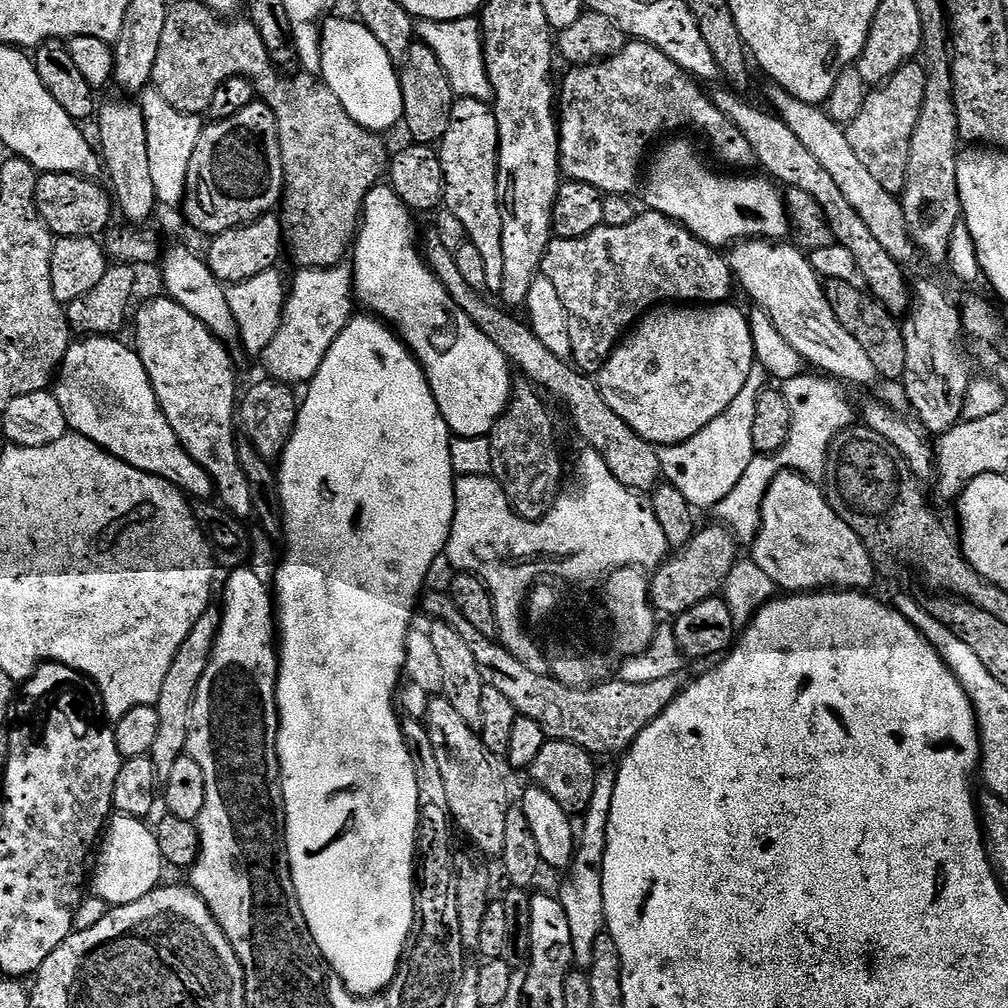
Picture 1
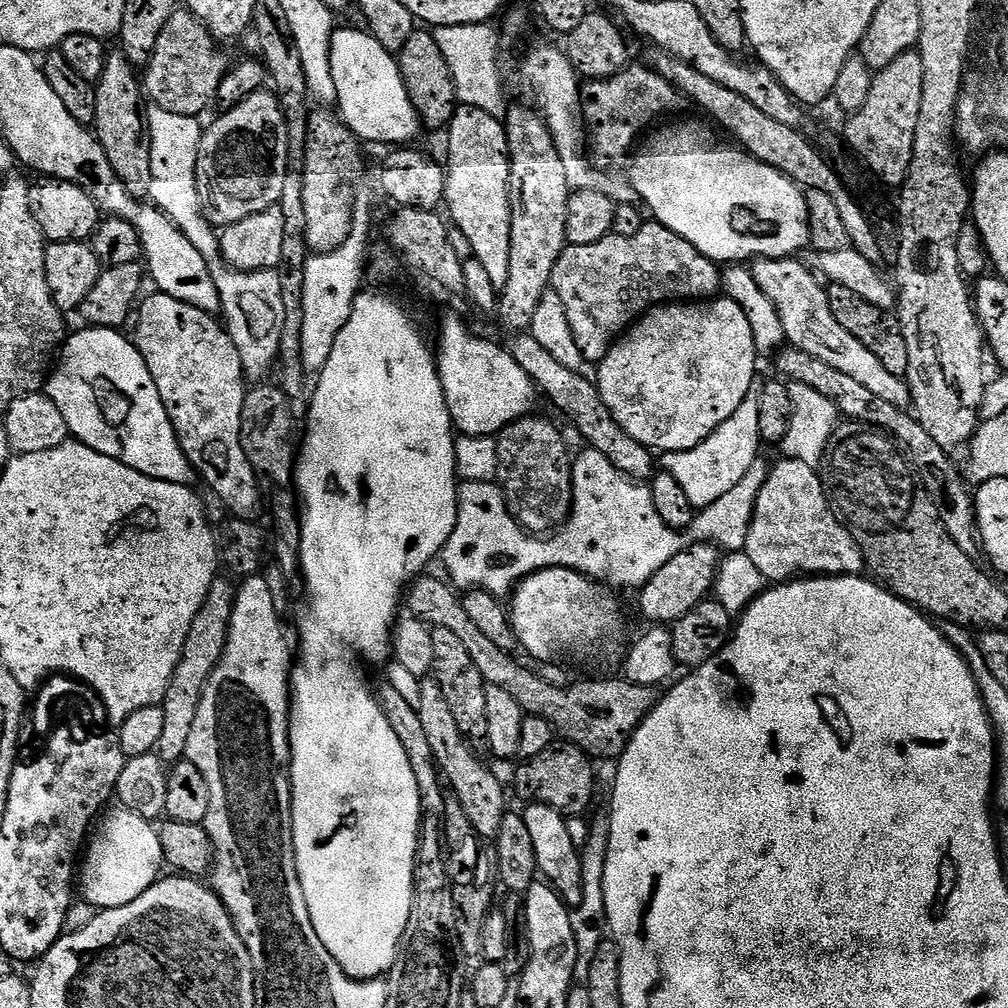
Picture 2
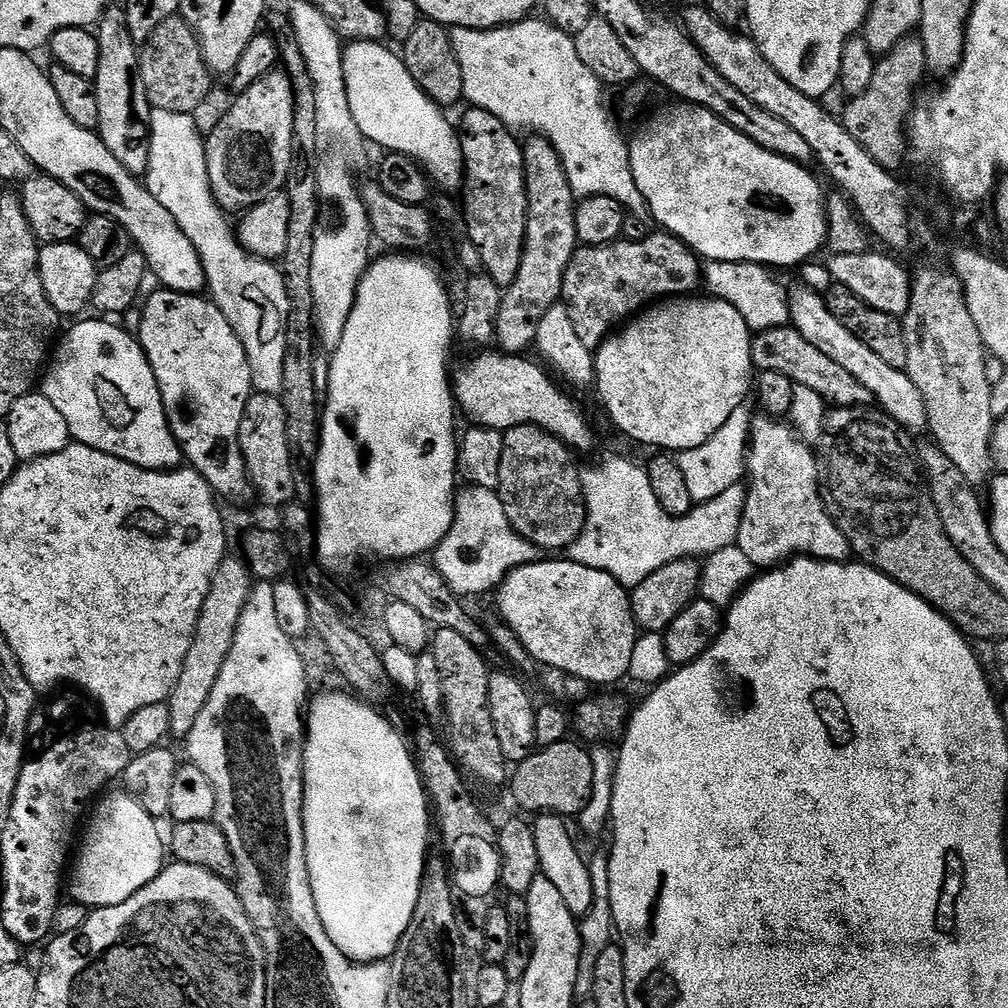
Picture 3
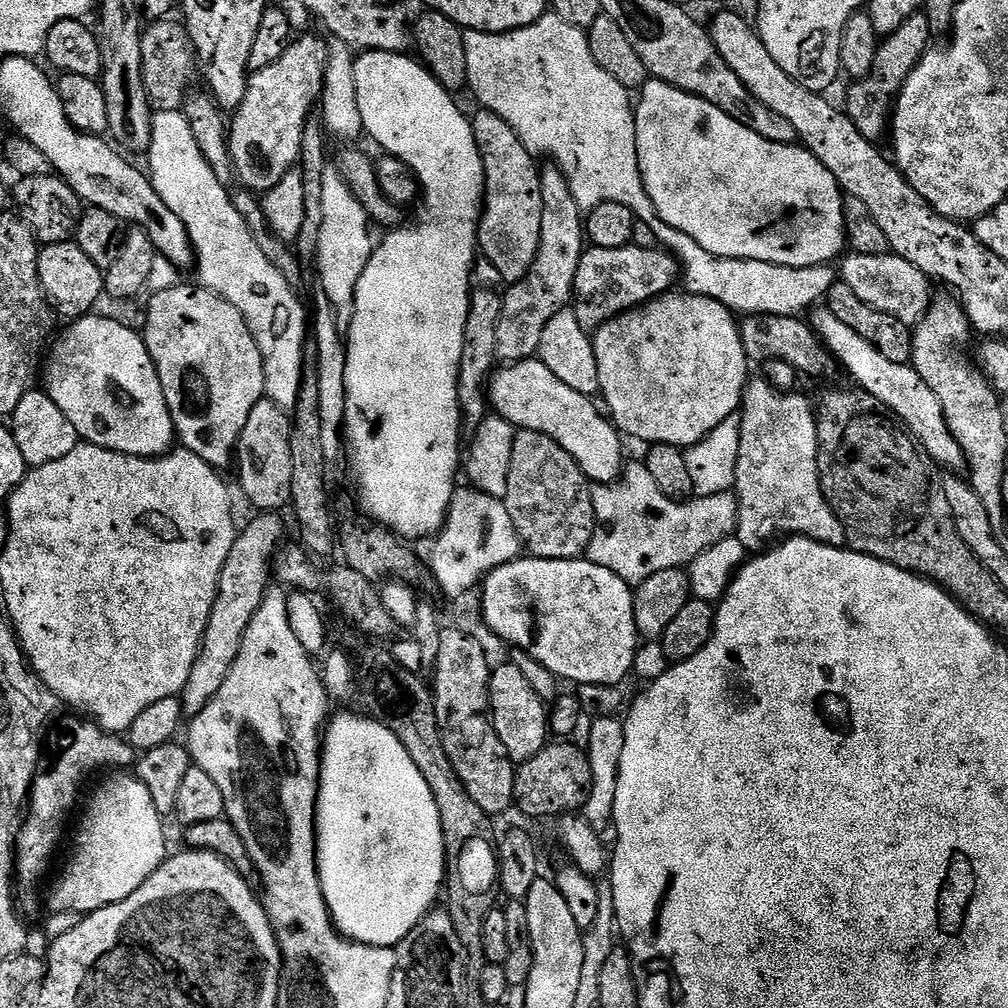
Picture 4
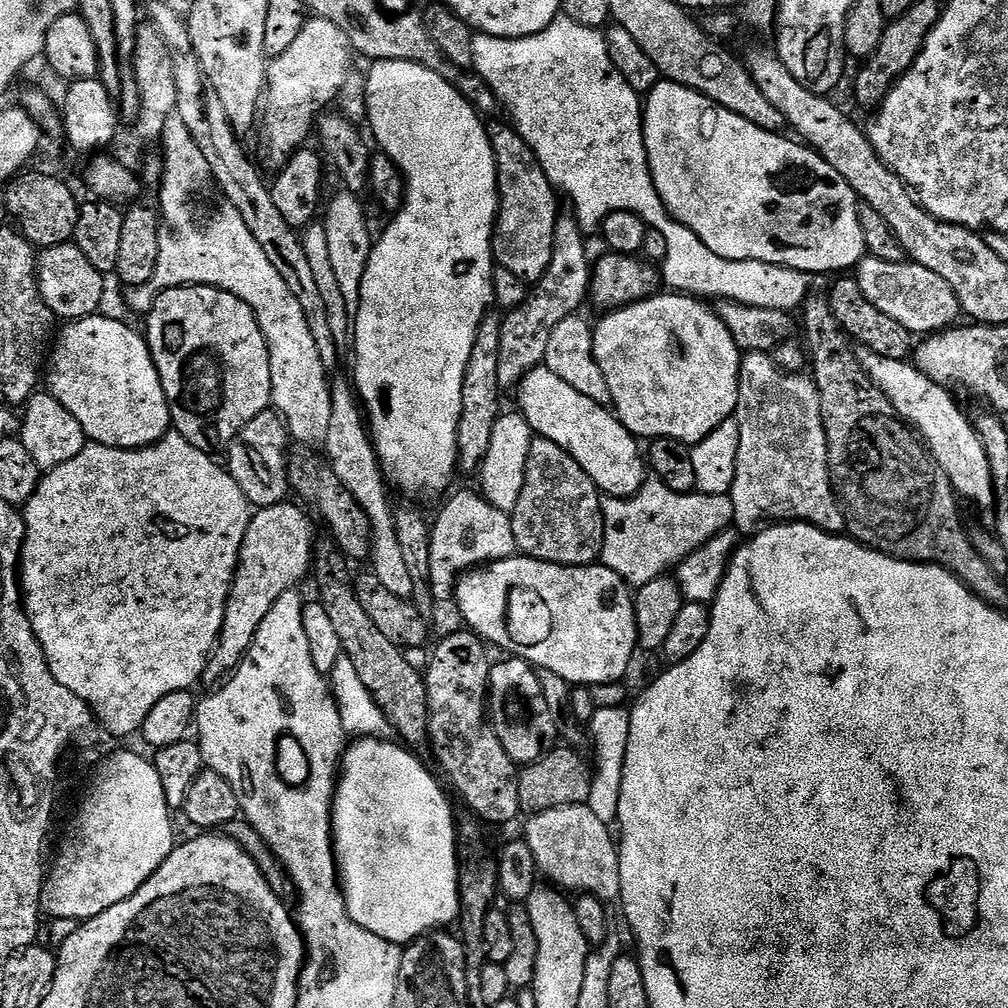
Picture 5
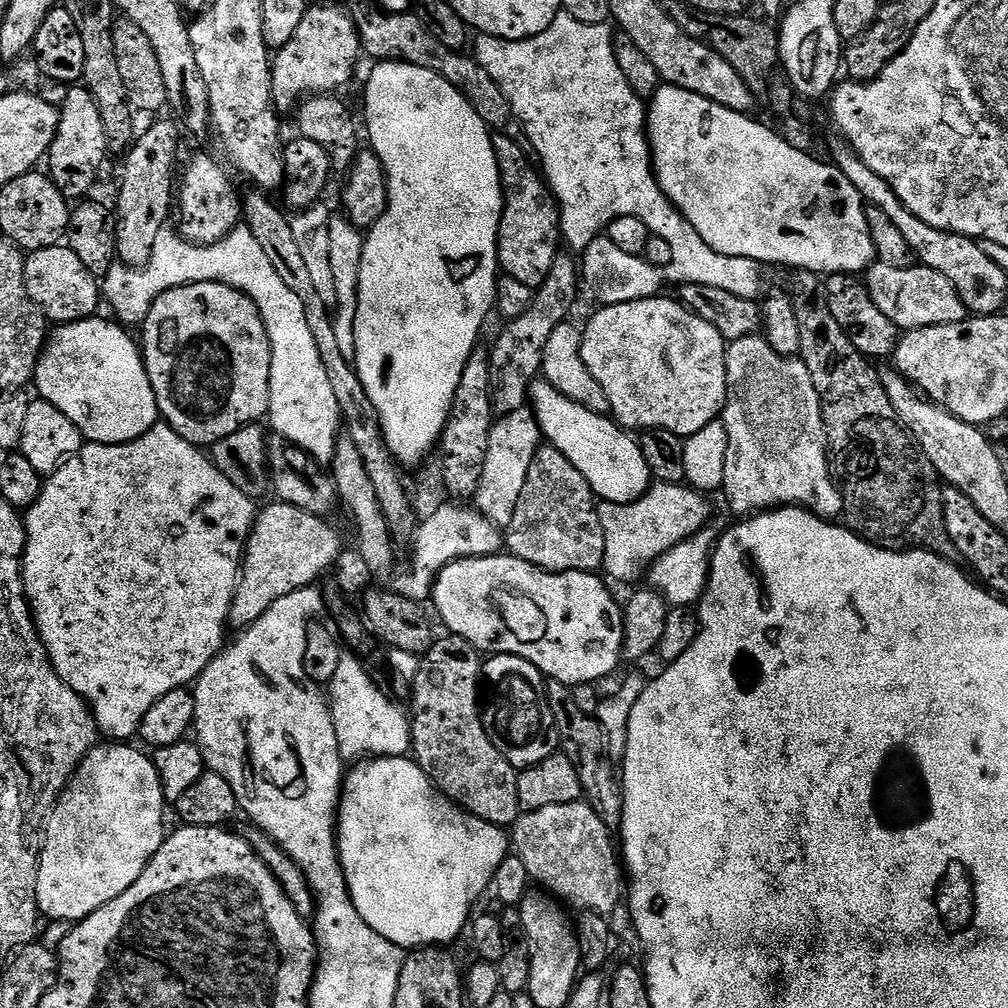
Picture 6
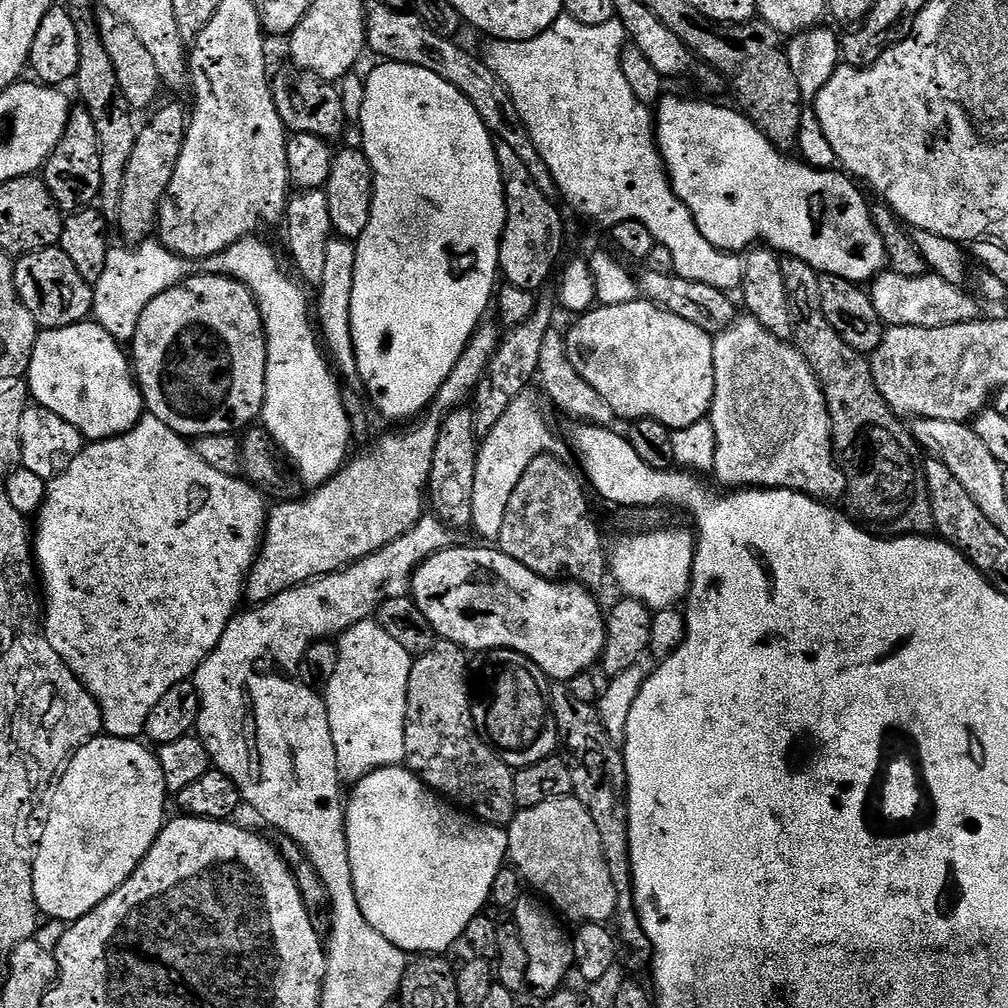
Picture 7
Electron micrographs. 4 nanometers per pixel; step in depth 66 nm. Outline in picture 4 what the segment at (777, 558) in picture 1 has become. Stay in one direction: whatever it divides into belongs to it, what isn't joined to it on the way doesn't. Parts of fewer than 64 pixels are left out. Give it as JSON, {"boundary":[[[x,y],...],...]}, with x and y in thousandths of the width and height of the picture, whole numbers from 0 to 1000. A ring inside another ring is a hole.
{"boundary":[[[757,375],[745,377],[741,378],[742,386],[740,384],[737,386],[736,404],[732,409],[734,441],[728,481],[728,488],[732,493],[728,529],[730,535],[736,538],[739,546],[754,546],[771,534],[783,532],[799,532],[813,540],[822,540],[824,544],[838,543],[839,533],[835,518],[821,501],[821,495],[817,493],[817,487],[813,481],[812,452],[814,438],[811,410],[796,394],[790,393],[791,391],[785,388],[774,389]]]}

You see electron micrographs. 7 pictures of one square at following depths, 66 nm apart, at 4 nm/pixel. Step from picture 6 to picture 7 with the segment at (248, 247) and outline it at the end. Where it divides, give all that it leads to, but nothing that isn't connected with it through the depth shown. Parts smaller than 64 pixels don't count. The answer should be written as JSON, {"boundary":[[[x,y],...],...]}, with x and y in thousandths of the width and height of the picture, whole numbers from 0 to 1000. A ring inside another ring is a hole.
{"boundary":[[[258,236],[237,238],[223,250],[201,259],[200,266],[203,271],[228,274],[240,280],[254,295],[258,313],[262,314],[262,330],[266,332],[264,391],[260,410],[261,416],[266,416],[264,429],[275,441],[280,442],[281,451],[292,461],[297,475],[309,482],[316,482],[341,463],[346,451],[345,440],[350,439],[348,423],[340,405],[339,385],[333,382],[334,370],[315,336],[314,326],[313,329],[310,326],[312,313],[310,310],[306,311],[303,287],[278,267],[269,244],[254,237]],[[144,240],[138,244],[108,245],[105,252],[105,268],[93,283],[91,309],[94,320],[100,321],[113,336],[131,339],[139,322],[141,312],[157,292],[167,290],[183,281],[188,270],[188,259],[182,254],[167,250],[158,240]]]}

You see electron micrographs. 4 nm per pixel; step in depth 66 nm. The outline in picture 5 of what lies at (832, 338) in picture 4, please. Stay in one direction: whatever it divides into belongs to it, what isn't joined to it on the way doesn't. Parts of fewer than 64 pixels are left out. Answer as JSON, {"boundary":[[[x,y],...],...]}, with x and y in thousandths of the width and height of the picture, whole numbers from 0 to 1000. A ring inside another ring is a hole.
{"boundary":[[[874,356],[859,372],[871,386],[878,398],[887,406],[886,410],[896,417],[910,431],[918,442],[926,460],[944,480],[951,493],[965,496],[972,504],[980,504],[988,496],[984,464],[976,439],[969,432],[967,422],[950,408],[943,393],[932,381],[919,375],[910,367],[908,360],[897,357]],[[985,484],[985,485],[984,485]]]}

